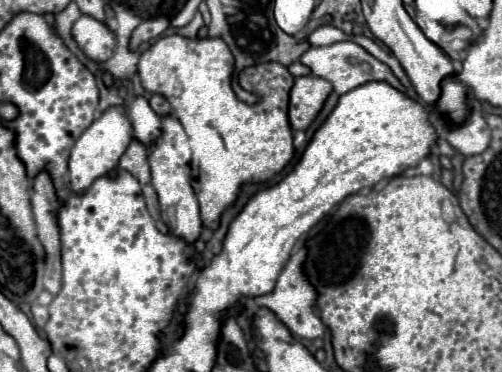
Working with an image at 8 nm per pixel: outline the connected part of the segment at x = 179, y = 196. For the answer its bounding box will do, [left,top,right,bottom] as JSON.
[150,116,202,242]

